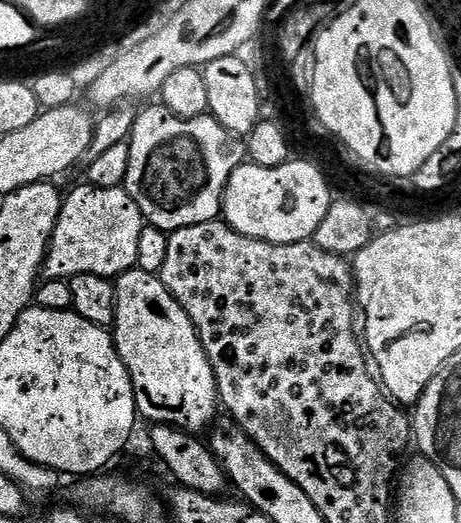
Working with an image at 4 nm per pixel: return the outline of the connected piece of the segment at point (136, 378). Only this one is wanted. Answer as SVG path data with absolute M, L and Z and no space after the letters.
M134 267L115 277L114 283L114 339L132 379L137 413L152 424L169 424L187 432L207 433L217 419L216 408L218 412L221 407L220 391L216 388L216 372L210 366L186 310L178 306L155 272Z

